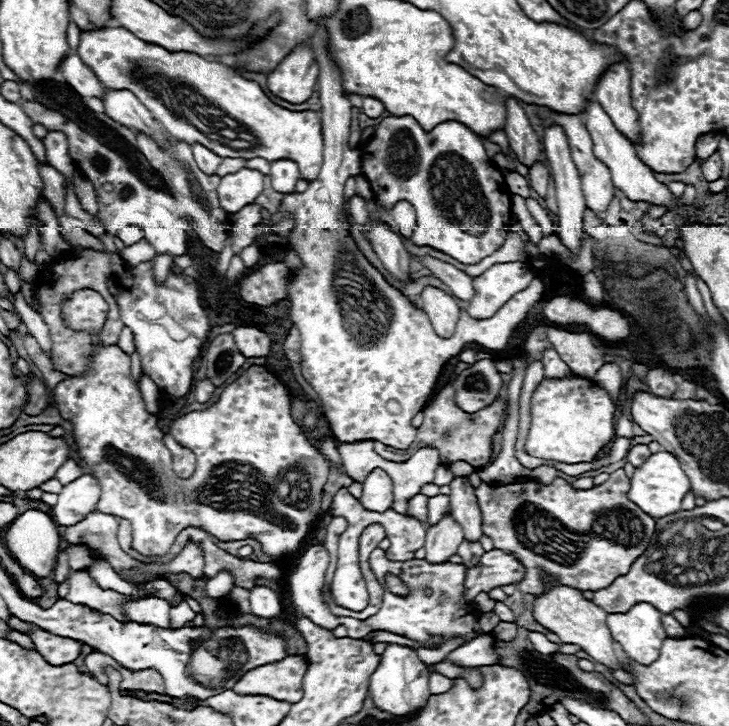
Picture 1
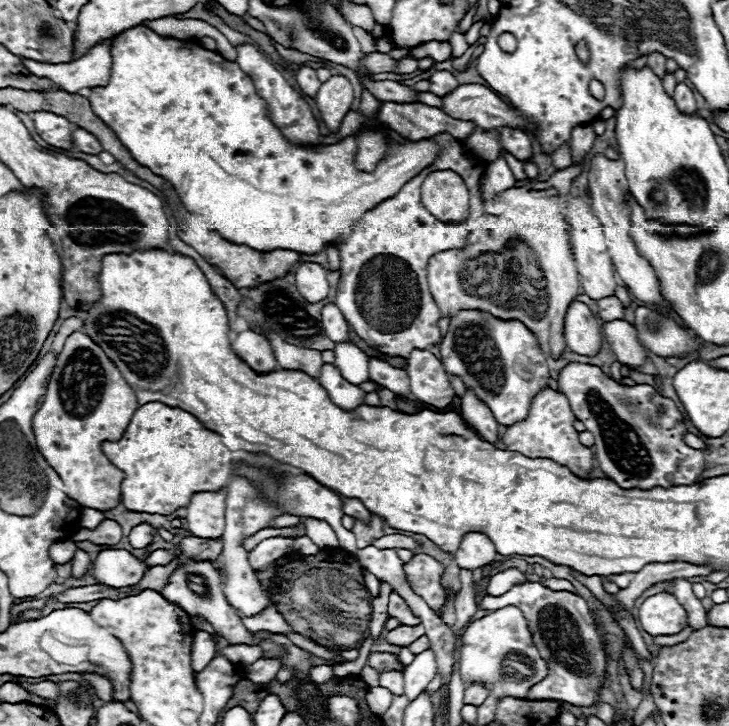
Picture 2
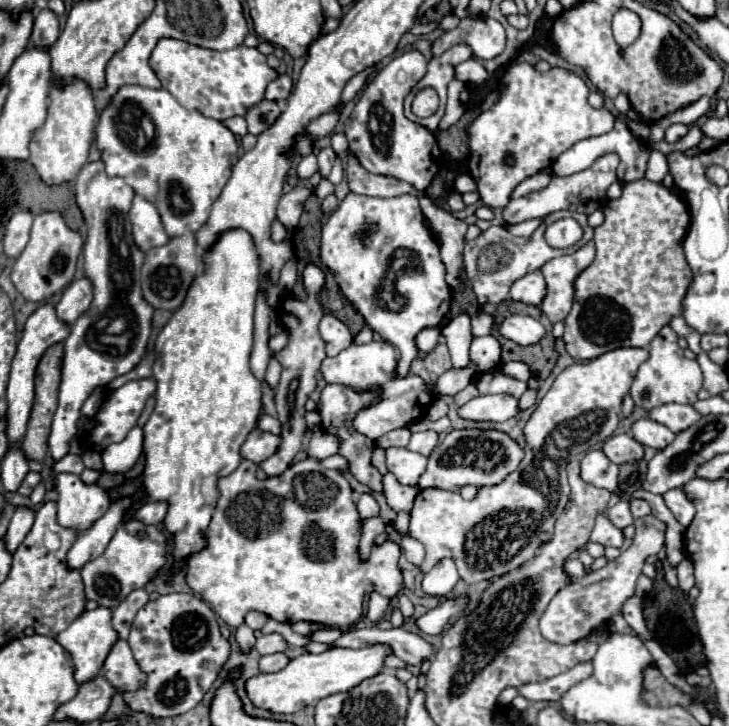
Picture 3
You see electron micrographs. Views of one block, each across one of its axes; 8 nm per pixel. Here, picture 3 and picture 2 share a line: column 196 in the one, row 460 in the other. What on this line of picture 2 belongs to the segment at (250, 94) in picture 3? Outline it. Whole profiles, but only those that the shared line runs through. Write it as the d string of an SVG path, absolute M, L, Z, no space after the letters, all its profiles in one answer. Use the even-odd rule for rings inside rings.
M74 332L66 338L64 350L56 358L56 368L52 372L48 392L40 410L34 414L32 428L36 436L36 446L40 454L48 460L48 464L58 472L64 480L66 494L72 496L80 506L94 508L106 512L120 504L120 488L124 474L104 456L102 442L104 440L118 440L126 432L136 408L140 408L132 386L124 380L120 370L112 364L112 360L104 354L104 350L84 332Z

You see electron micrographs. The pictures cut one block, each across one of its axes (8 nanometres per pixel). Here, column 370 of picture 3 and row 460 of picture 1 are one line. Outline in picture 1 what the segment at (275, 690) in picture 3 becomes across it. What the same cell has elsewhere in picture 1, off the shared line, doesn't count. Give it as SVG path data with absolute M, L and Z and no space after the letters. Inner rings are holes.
M658 452L658 454L652 454L640 468L634 470L634 476L630 478L628 498L648 516L662 518L662 516L682 510L680 502L688 490L690 490L690 480L680 468L678 460L668 452Z

